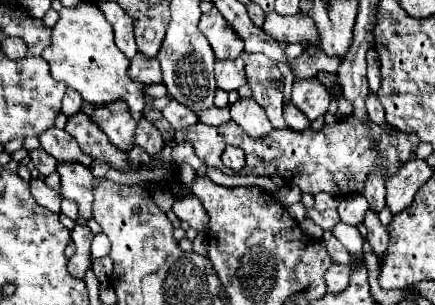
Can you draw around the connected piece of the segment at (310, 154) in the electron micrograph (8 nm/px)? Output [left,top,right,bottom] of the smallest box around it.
[184,116,418,196]

